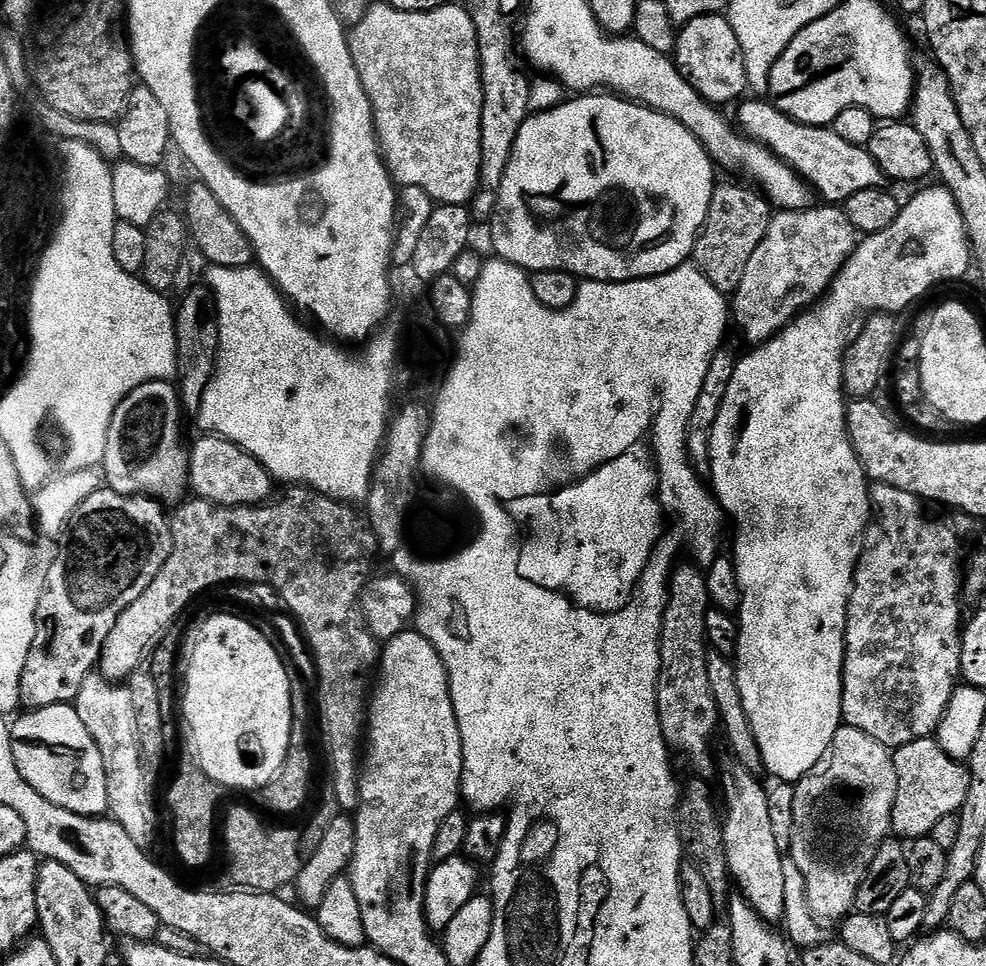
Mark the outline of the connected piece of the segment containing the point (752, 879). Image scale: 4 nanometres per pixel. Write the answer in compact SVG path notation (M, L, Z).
M729 762L720 772L720 784L724 787L722 800L722 827L728 875L738 887L739 895L754 906L754 910L765 921L779 923L785 911L785 877L782 864L786 859L782 851L782 840L776 837L772 825L772 804L759 784L757 777L737 762Z

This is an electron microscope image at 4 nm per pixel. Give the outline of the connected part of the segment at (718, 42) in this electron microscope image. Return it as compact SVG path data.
M727 15L694 18L694 22L683 25L676 38L674 59L682 78L711 104L725 106L731 100L739 101L748 92L742 46L738 46L738 34L734 34L734 26L730 26Z

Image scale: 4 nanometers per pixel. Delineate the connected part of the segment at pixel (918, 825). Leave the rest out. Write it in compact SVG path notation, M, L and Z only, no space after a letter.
M935 739L910 742L895 749L892 757L898 774L898 792L892 806L891 831L905 841L931 836L934 825L947 816L955 816L966 802L969 769L948 756Z

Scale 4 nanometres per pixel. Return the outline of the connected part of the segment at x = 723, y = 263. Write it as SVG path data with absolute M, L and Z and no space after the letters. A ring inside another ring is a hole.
M724 184L713 187L710 198L710 210L706 210L706 222L696 239L696 245L692 251L691 259L706 278L720 292L735 294L742 282L742 274L746 274L746 266L753 256L754 250L758 250L758 242L766 238L766 230L770 226L774 215L773 205L767 196L761 194L755 187L743 188L740 184Z

